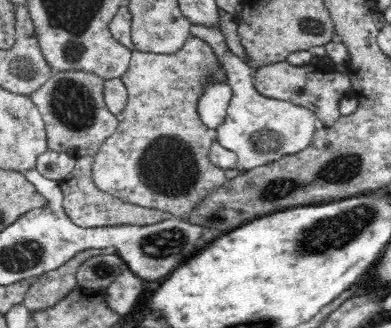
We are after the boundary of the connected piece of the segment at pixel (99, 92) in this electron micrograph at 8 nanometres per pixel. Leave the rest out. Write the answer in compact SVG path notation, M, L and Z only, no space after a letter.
M85 71L55 72L39 89L29 95L44 120L49 150L65 152L74 158L94 156L101 144L111 137L111 134L116 133L118 117L111 113L105 103L103 83L103 78Z

